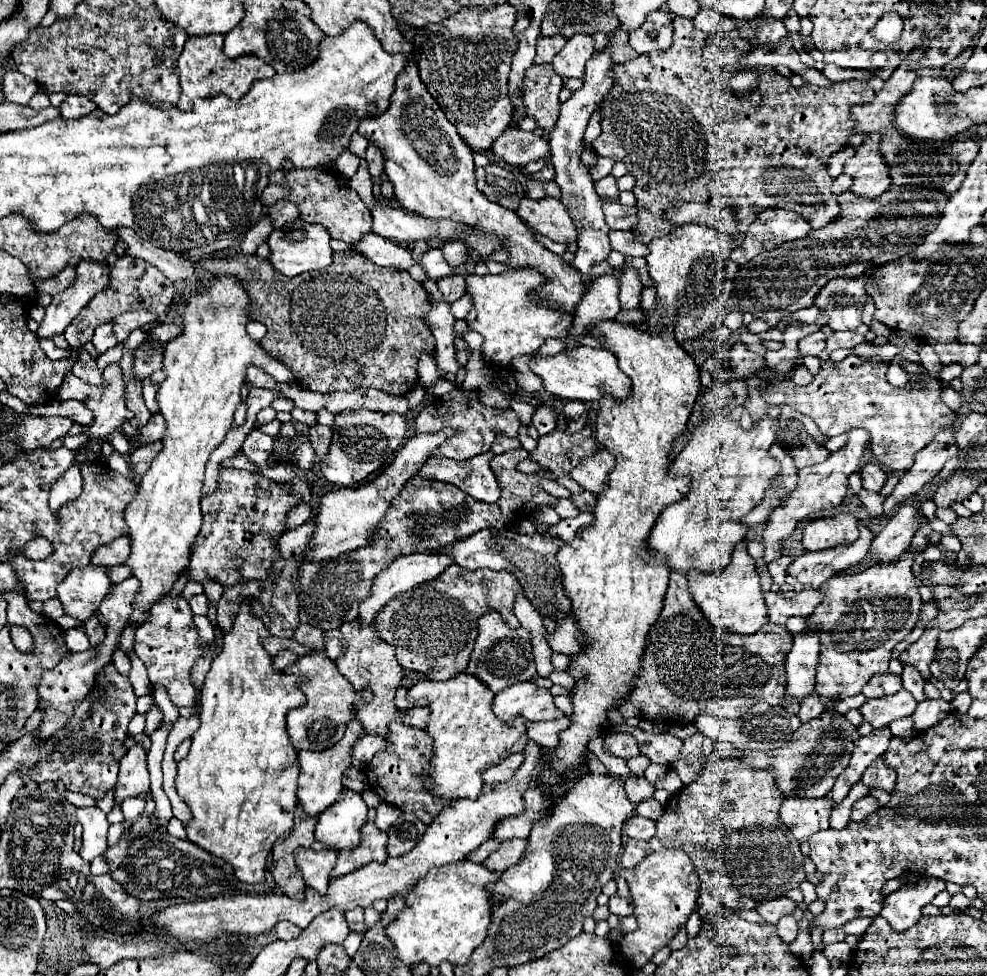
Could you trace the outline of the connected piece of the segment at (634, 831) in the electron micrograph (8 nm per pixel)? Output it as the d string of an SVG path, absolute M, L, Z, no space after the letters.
M634 814L624 828L630 838L638 838L638 840L650 840L656 834L656 822L638 814Z

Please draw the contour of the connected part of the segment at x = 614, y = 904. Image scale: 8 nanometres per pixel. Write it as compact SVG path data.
M612 896L610 902L608 902L608 910L610 914L614 916L630 916L634 912L634 904L632 904L632 898L618 898L618 896Z

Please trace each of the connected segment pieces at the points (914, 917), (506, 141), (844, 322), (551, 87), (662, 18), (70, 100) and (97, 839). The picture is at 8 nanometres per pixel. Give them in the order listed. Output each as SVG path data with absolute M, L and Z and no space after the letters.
M932 877L921 878L915 884L904 884L890 896L886 896L880 916L896 930L908 930L914 926L920 916L922 908L932 902L932 898L946 889L946 883Z
M520 128L504 130L500 138L494 140L492 150L502 156L512 166L526 166L532 160L544 158L550 154L548 142L534 132L524 132Z
M862 274L854 280L834 278L820 290L814 306L830 318L828 328L852 330L862 335L870 330L862 322L862 304L868 298L866 284L870 284L870 276Z
M534 64L526 72L524 80L524 106L526 116L536 118L538 128L544 130L544 138L548 140L550 130L558 120L558 94L562 88L560 76L554 72L552 64Z
M662 10L650 12L646 22L638 30L630 32L630 46L638 54L666 50L670 48L670 44L672 44L672 20Z
M70 94L66 96L66 100L58 106L60 116L62 118L80 118L90 114L92 110L96 110L96 106L92 104L92 100L86 100L86 96L78 96L78 94Z
M80 808L80 810L76 810L76 816L84 828L80 856L86 862L92 862L98 854L102 854L108 848L106 838L108 838L110 824L106 820L106 814L98 808Z

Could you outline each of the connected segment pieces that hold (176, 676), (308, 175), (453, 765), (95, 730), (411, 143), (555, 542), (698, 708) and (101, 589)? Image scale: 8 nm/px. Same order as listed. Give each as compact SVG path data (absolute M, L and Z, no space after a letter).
M182 594L180 596L166 596L158 604L154 604L150 622L138 626L136 636L134 636L134 652L148 668L150 682L162 684L168 690L176 708L194 706L196 690L190 682L190 670L200 656L206 656L212 650L214 650L214 646L208 646L208 648L200 646L198 630L192 622L190 606L182 598Z
M334 166L328 168L310 168L310 170L290 170L286 172L286 184L290 188L278 188L278 184L268 184L260 196L264 206L272 206L278 200L290 200L298 206L300 220L308 224L322 224L332 238L344 240L346 244L354 244L358 236L370 232L372 226L372 216L368 224L368 208L360 200L360 196L352 188L340 188L336 184L338 172Z
M458 674L446 682L422 680L408 690L408 700L426 700L430 708L426 732L432 738L432 760L428 770L428 780L424 788L444 800L456 798L478 798L482 790L482 772L498 764L504 756L512 752L522 752L526 738L526 720L518 718L516 724L506 724L498 720L492 712L494 694L476 676Z
M112 662L98 672L96 682L100 684L102 680L106 680L106 688L102 688L102 696L94 702L94 708L90 708L90 716L86 716L82 728L64 736L54 752L50 752L46 760L40 760L38 768L30 772L30 778L36 784L62 782L68 790L88 794L96 800L104 798L104 794L114 788L118 762L128 752L124 742L128 738L128 722L136 714L136 694L128 676L120 674Z
M408 62L406 70L400 72L390 108L376 118L366 118L364 122L360 122L358 132L368 138L370 144L382 150L384 172L394 186L394 198L402 206L402 210L432 220L454 220L458 224L500 236L496 240L476 236L464 236L454 240L462 240L470 248L470 258L488 262L494 252L504 250L508 252L508 260L504 262L508 268L538 270L546 278L546 282L536 288L532 296L536 296L538 302L544 302L546 306L574 316L576 306L586 292L582 274L574 266L564 262L562 256L544 248L534 238L530 228L516 216L516 212L502 208L496 202L490 202L486 196L482 196L482 192L478 192L474 184L476 176L472 150L460 138L454 124L448 122L438 102L422 84L416 62Z
M480 530L470 534L466 540L456 540L454 544L440 548L434 554L448 554L456 566L470 572L478 568L514 572L532 606L540 614L550 616L556 622L556 630L548 636L550 648L554 652L562 652L570 656L570 654L578 654L582 646L576 640L576 622L570 618L570 600L562 590L562 574L554 558L554 550L560 548L560 542L562 542L560 538L542 536L542 534L526 536L512 530Z
M672 572L662 614L646 642L640 678L618 710L624 718L662 718L668 724L688 724L698 714L738 718L760 700L772 706L782 705L786 690L784 660L792 644L794 634L774 622L768 622L766 628L752 636L720 632L708 624L694 604L686 578Z
M88 564L86 568L72 570L68 578L58 586L58 600L64 606L64 614L78 622L86 622L100 602L110 592L112 582L104 566Z

